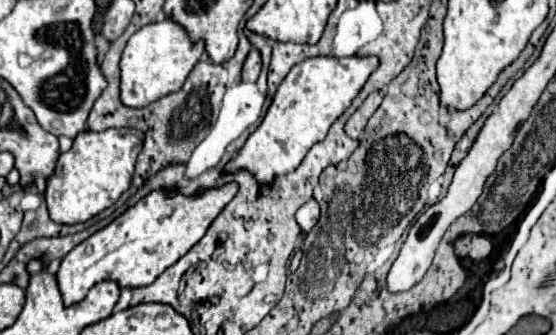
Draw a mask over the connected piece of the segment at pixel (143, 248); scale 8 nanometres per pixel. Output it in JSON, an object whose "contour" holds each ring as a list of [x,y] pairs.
{"contour":[[[230,182],[222,188],[212,188],[192,198],[166,190],[158,190],[142,198],[106,228],[98,230],[64,256],[56,272],[58,290],[64,304],[72,306],[80,302],[94,284],[104,280],[112,280],[120,288],[140,288],[152,284],[206,234],[208,226],[236,196],[236,192],[238,186]]]}

